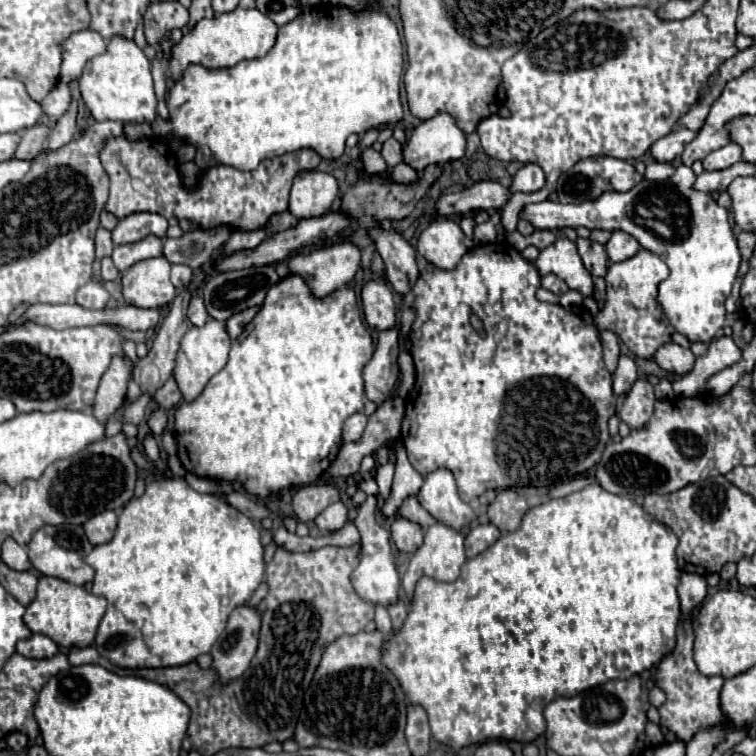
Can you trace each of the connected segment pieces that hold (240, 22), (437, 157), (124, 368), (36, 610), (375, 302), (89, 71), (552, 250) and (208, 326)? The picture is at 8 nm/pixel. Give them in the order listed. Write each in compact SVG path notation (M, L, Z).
M235 8L233 12L219 14L213 18L203 18L203 22L197 22L195 28L191 28L183 38L171 48L169 52L169 72L173 80L179 80L189 64L201 64L209 70L223 70L231 68L241 60L251 58L263 58L275 44L277 26L261 14L257 8L245 10Z
M437 114L431 120L419 124L403 148L403 162L415 170L423 170L429 164L445 164L459 160L465 154L465 134L457 128L455 120L449 114Z
M115 356L111 360L107 372L101 378L95 404L93 404L93 414L95 418L99 418L99 422L105 424L125 402L131 370L133 370L133 364L127 356Z
M41 576L37 584L37 596L27 606L23 622L31 632L45 634L63 648L91 646L95 642L97 626L105 614L105 608L107 608L107 600L103 596L95 596L87 592L83 586L75 586L59 578Z
M377 280L367 282L363 286L361 300L363 300L365 320L373 330L381 332L381 330L391 330L391 326L397 326L393 292L385 282Z
M113 36L107 44L107 52L103 56L91 58L85 64L79 86L83 102L95 120L117 120L121 124L151 124L157 118L151 62L133 40Z
M559 238L549 248L545 248L535 260L535 266L541 276L557 274L561 280L565 280L569 290L575 290L583 296L593 294L593 278L585 270L575 242L569 238Z
M215 318L207 320L205 326L189 326L187 328L185 336L181 338L181 348L177 354L177 366L173 370L173 376L179 384L179 390L181 390L185 402L195 400L203 392L209 378L213 374L217 374L227 364L229 344L231 344L231 338L225 330L225 322L215 322Z

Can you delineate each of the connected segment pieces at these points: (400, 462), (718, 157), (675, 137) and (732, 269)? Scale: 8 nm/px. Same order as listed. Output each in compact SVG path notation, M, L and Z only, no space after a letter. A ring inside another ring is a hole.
M401 438L395 440L395 450L397 450L397 464L395 464L395 476L393 476L393 486L391 486L391 496L383 506L383 514L385 516L393 516L401 502L411 496L417 494L419 488L423 486L423 476L409 464L407 454L405 454L405 446L401 442Z
M729 142L727 146L713 150L705 160L703 160L703 168L705 170L725 170L729 166L733 166L735 162L741 160L741 146L735 142Z
M677 128L677 130L669 132L667 136L659 138L657 142L653 142L649 152L657 162L671 162L673 158L677 158L683 152L685 144L689 144L693 138L695 138L693 130Z
M679 166L675 176L667 178L663 182L641 180L633 190L629 190L625 194L621 194L621 192L601 194L601 198L595 200L595 204L593 202L561 204L561 202L551 202L551 200L545 200L539 204L525 204L523 210L519 212L519 218L527 218L527 222L531 222L537 230L557 230L563 226L571 226L571 228L585 226L589 230L595 230L595 228L623 230L623 232L635 236L645 250L651 250L653 254L663 258L663 262L671 270L669 278L659 284L659 296L657 296L669 324L679 334L683 334L689 342L711 342L719 334L719 330L725 326L725 314L727 314L725 300L731 294L733 282L737 278L741 254L737 248L735 234L727 220L727 210L721 208L709 194L693 190L693 182L695 182L693 170L687 166ZM649 220L659 220L661 224L665 224L669 228L667 234L647 228L645 224L649 224Z

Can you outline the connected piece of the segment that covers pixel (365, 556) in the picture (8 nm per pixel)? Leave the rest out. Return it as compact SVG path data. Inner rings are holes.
M369 496L358 509L358 515L353 520L358 530L361 530L361 562L359 566L353 570L351 574L351 584L355 588L355 592L373 604L383 604L389 606L391 602L399 600L399 574L393 562L393 552L391 552L391 544L389 544L389 532L385 528L381 528L377 524L375 518L377 510L377 498Z

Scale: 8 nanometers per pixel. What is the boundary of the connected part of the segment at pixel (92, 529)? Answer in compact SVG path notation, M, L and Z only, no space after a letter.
M105 510L103 514L95 514L95 518L89 518L85 524L85 534L93 546L105 544L111 540L115 526L117 526L117 514L113 510Z

